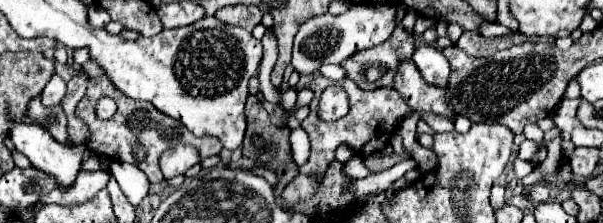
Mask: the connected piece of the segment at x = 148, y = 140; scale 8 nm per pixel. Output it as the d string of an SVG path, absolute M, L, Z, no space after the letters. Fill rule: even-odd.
M106 76L90 78L88 88L86 88L86 96L82 98L82 102L76 108L76 116L82 118L90 126L90 130L92 130L90 146L96 154L100 154L102 158L136 164L148 176L150 182L162 182L164 180L160 166L158 166L158 158L164 150L174 148L176 144L196 146L200 150L202 158L220 154L220 150L222 150L220 142L216 138L196 138L196 136L192 136L192 132L188 132L188 128L184 128L184 124L180 124L178 120L172 120L170 116L164 116L162 112L152 108L152 104L128 100L128 96L124 96L122 92L116 92L116 88L112 88L112 82ZM102 96L110 96L118 104L118 110L110 120L100 120L94 114L94 106L98 102L98 98L102 98Z

